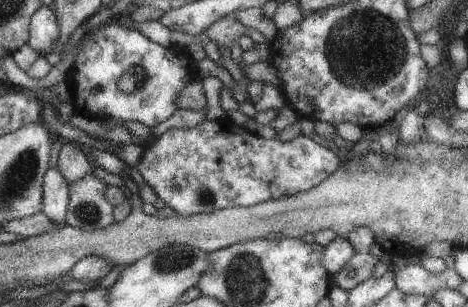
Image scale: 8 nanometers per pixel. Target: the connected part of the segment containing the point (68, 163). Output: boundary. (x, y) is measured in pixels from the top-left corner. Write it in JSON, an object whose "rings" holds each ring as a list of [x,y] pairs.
{"rings":[[[67,143],[61,147],[59,161],[55,169],[62,176],[62,179],[65,179],[68,187],[95,170],[86,155],[80,151],[77,144],[73,143]]]}

